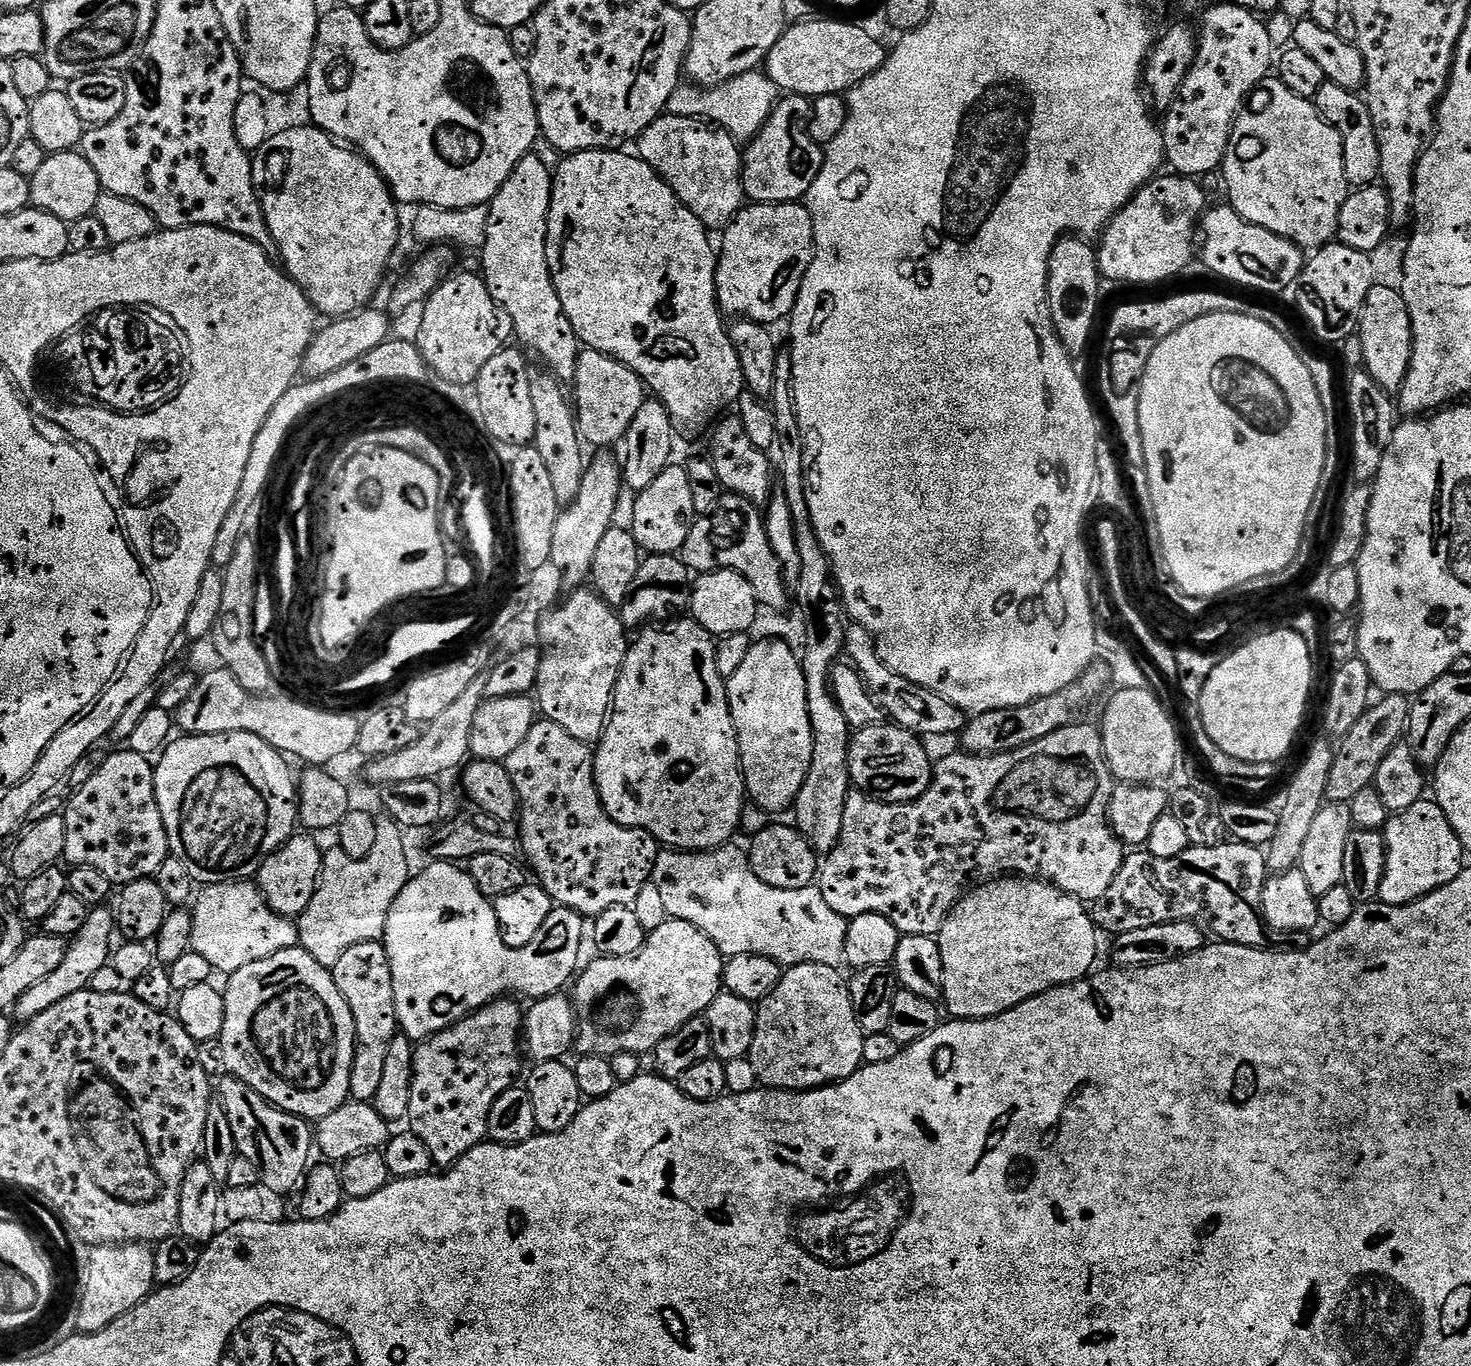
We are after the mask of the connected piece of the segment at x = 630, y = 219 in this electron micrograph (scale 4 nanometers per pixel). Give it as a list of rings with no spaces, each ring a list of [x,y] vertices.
[[[597,150],[574,152],[565,155],[561,160],[564,161],[560,165],[555,165],[552,181],[552,205],[548,215],[548,265],[552,271],[552,281],[558,290],[558,298],[562,298],[566,318],[570,318],[570,326],[574,326],[581,345],[612,356],[630,370],[637,372],[650,389],[651,395],[666,406],[673,424],[678,426],[681,433],[707,433],[710,425],[719,421],[727,413],[724,411],[731,404],[733,407],[746,390],[740,355],[728,333],[720,303],[716,300],[718,252],[714,244],[712,248],[712,240],[708,237],[711,236],[709,229],[704,227],[701,220],[677,198],[674,190],[670,190],[667,182],[647,162],[640,159],[639,155],[627,156],[624,150]]]

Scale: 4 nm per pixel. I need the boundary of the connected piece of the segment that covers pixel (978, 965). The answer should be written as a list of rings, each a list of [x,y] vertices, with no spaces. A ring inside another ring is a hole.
[[[1008,874],[981,882],[961,896],[940,928],[943,1007],[949,1017],[958,1020],[985,1020],[1046,990],[1085,979],[1094,968],[1096,936],[1098,929],[1085,901],[1063,892],[1047,880]]]

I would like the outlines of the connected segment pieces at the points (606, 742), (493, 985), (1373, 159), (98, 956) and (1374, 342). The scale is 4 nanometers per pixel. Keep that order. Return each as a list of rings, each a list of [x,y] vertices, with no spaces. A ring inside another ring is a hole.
[[[672,618],[667,622],[656,622],[645,627],[640,636],[631,641],[628,656],[620,671],[616,689],[612,695],[612,711],[608,717],[608,726],[594,748],[596,758],[596,785],[604,808],[618,822],[627,828],[642,828],[652,835],[661,845],[682,852],[708,852],[711,848],[723,848],[732,835],[740,832],[740,819],[746,803],[744,772],[740,768],[740,747],[736,737],[736,727],[728,705],[728,685],[726,677],[718,670],[717,641],[711,632],[691,618]]]
[[[435,862],[436,864],[432,864],[429,868],[424,868],[420,873],[413,875],[411,879],[409,879],[407,886],[402,890],[402,894],[398,894],[398,898],[394,902],[394,906],[390,906],[390,914],[386,918],[386,930],[384,931],[383,945],[386,950],[386,954],[390,958],[390,974],[392,975],[392,981],[394,982],[394,1002],[396,1003],[396,1018],[399,1024],[399,1027],[402,1029],[403,1035],[407,1036],[409,1040],[413,1042],[423,1042],[428,1040],[434,1034],[438,1034],[442,1030],[446,1030],[450,1026],[454,1026],[458,1023],[462,1018],[466,1018],[472,1012],[476,1012],[480,1008],[485,1008],[486,1005],[489,1004],[492,1000],[498,1000],[504,997],[507,997],[509,994],[516,994],[512,992],[525,992],[528,995],[527,999],[529,1001],[533,1000],[542,1000],[546,996],[555,996],[561,990],[564,990],[564,987],[571,985],[573,983],[574,977],[577,975],[578,969],[581,967],[582,959],[580,960],[580,947],[584,944],[584,924],[586,924],[585,917],[581,916],[580,913],[574,911],[572,908],[562,908],[559,906],[553,907],[552,913],[550,914],[550,918],[546,918],[546,926],[542,926],[542,930],[540,931],[538,937],[538,949],[540,948],[540,953],[532,952],[536,950],[529,950],[528,948],[511,948],[510,946],[506,946],[506,942],[502,942],[502,934],[500,933],[500,927],[498,926],[498,918],[496,917],[496,910],[493,904],[493,901],[489,899],[489,897],[484,896],[482,890],[478,888],[476,883],[474,882],[474,878],[465,870],[459,863],[456,862]]]
[[[1325,82],[1314,101],[1321,116],[1342,138],[1342,166],[1353,189],[1367,188],[1380,179],[1378,134],[1374,134],[1374,118],[1370,118],[1367,99],[1359,91],[1351,92],[1342,86]]]
[[[108,906],[93,907],[86,918],[86,926],[82,926],[82,930],[78,930],[78,934],[71,937],[66,950],[66,958],[62,958],[58,970],[54,970],[54,974],[48,975],[44,981],[38,982],[38,986],[26,990],[26,994],[22,994],[22,998],[18,998],[14,1009],[15,1019],[27,1022],[38,1014],[42,1014],[42,1010],[50,1010],[50,1006],[62,1002],[62,998],[70,998],[70,994],[85,991],[90,978],[94,978],[94,974],[98,974],[98,970],[109,967],[114,951],[112,935],[117,935],[117,932],[118,920],[113,909],[111,912]]]
[[[1383,282],[1372,285],[1362,306],[1358,335],[1364,355],[1363,371],[1368,372],[1370,378],[1374,378],[1374,382],[1378,382],[1378,386],[1382,386],[1385,392],[1399,393],[1412,365],[1412,319],[1399,287],[1392,285],[1391,288]]]

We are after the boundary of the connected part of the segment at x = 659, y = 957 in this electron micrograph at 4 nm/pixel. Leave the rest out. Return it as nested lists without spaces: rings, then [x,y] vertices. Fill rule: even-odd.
[[[669,918],[665,924],[658,926],[658,930],[650,932],[638,954],[600,954],[597,957],[589,964],[587,961],[574,980],[574,1007],[578,1021],[574,1044],[586,1056],[611,1058],[623,1052],[639,1054],[653,1051],[670,1034],[674,1034],[674,1030],[686,1026],[686,1022],[703,1017],[724,983],[726,957],[705,932],[698,930],[698,926],[681,920]]]

